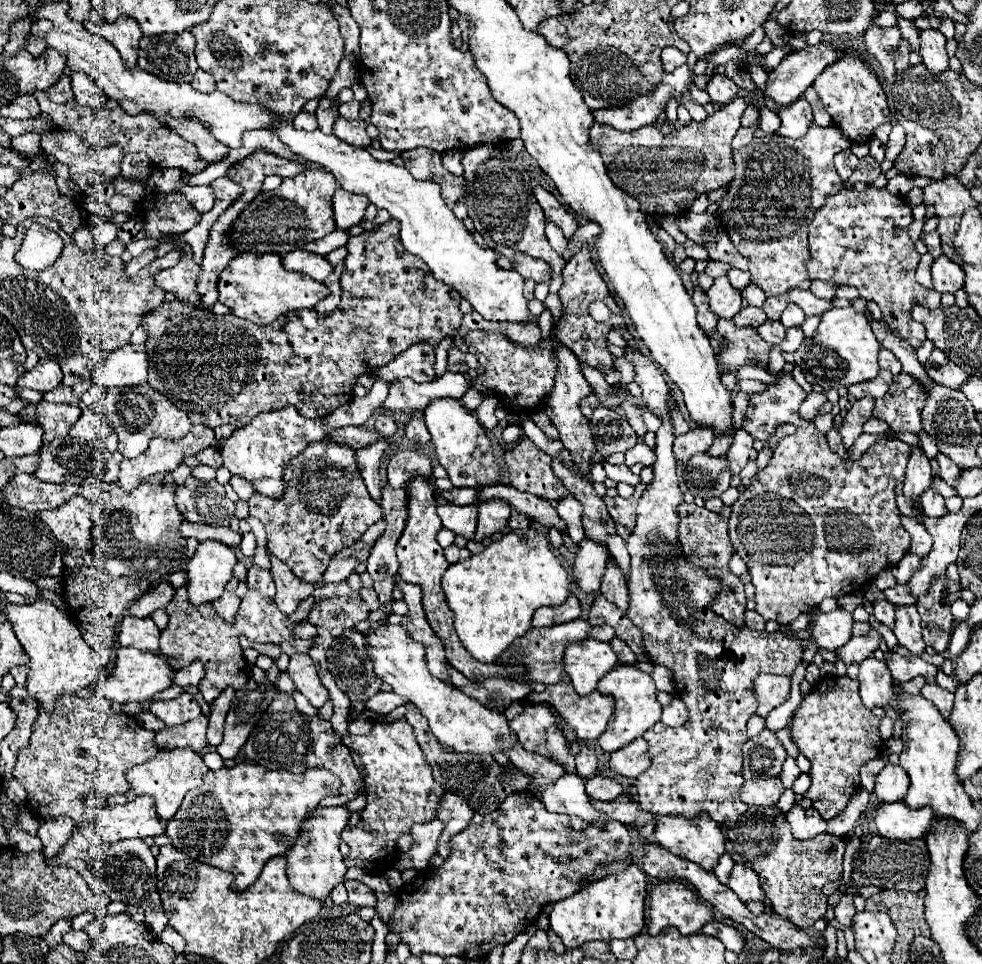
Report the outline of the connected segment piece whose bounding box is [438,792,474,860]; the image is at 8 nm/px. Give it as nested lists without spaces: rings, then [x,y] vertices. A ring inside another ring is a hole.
[[[446,792],[442,796],[442,800],[438,804],[438,820],[444,822],[444,832],[438,840],[438,856],[442,860],[446,860],[446,856],[450,856],[452,838],[470,824],[472,816],[474,816],[474,812],[458,794]]]

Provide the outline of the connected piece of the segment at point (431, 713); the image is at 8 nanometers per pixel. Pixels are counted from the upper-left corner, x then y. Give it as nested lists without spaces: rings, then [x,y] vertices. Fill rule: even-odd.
[[[388,624],[386,628],[372,628],[364,634],[366,656],[374,664],[374,674],[382,682],[390,684],[398,696],[410,698],[410,702],[428,718],[430,732],[440,740],[442,746],[450,746],[456,752],[472,754],[496,754],[508,752],[516,742],[514,732],[506,724],[506,716],[484,708],[478,700],[462,694],[458,688],[438,680],[426,668],[426,650],[414,642],[402,626]]]

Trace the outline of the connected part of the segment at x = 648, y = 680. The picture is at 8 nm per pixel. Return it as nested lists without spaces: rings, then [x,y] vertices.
[[[618,664],[614,670],[610,670],[600,682],[598,682],[598,692],[612,696],[614,698],[614,720],[608,722],[606,732],[598,738],[598,746],[604,752],[614,752],[626,744],[630,744],[632,740],[640,738],[650,726],[654,726],[660,716],[662,716],[662,706],[656,700],[656,686],[652,676],[644,674],[642,670],[638,670],[636,664],[628,666],[628,664]]]

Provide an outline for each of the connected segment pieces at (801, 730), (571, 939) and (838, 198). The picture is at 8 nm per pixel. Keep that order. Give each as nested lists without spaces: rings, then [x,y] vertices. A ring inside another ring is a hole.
[[[826,676],[818,680],[794,712],[792,740],[812,764],[812,784],[802,796],[812,800],[812,808],[816,808],[822,818],[830,820],[846,808],[850,796],[858,790],[860,768],[882,754],[884,740],[878,728],[880,720],[860,700],[858,680],[850,680],[848,676]]]
[[[630,864],[618,874],[610,874],[586,884],[574,896],[554,902],[554,908],[548,916],[550,930],[562,940],[566,948],[578,948],[590,940],[610,942],[614,938],[634,938],[644,928],[644,898],[646,874],[636,864]]]
[[[842,188],[838,194],[828,196],[826,206],[822,206],[814,220],[810,222],[810,232],[808,232],[808,242],[810,242],[810,262],[806,264],[808,274],[812,280],[824,280],[830,284],[840,284],[840,286],[854,286],[860,290],[860,296],[866,300],[872,300],[880,306],[882,312],[882,322],[888,324],[892,332],[898,332],[898,336],[904,336],[904,340],[918,350],[922,342],[926,340],[926,330],[920,322],[914,322],[910,312],[916,304],[926,306],[926,308],[938,308],[940,306],[940,296],[934,290],[922,288],[914,274],[920,264],[920,254],[916,252],[914,240],[908,236],[908,226],[914,220],[912,208],[902,196],[890,194],[886,188],[866,188],[866,190],[846,190]]]

